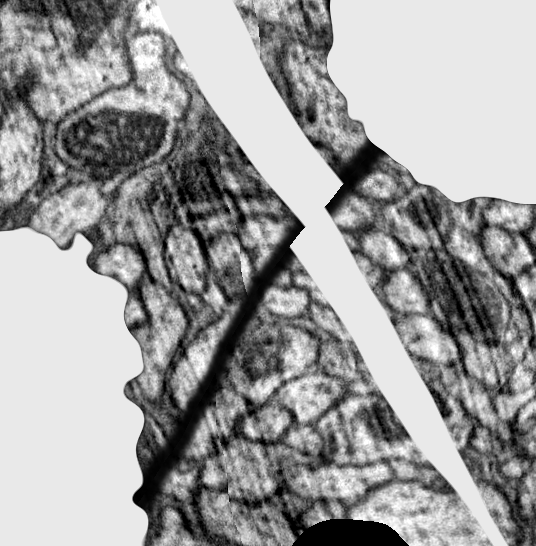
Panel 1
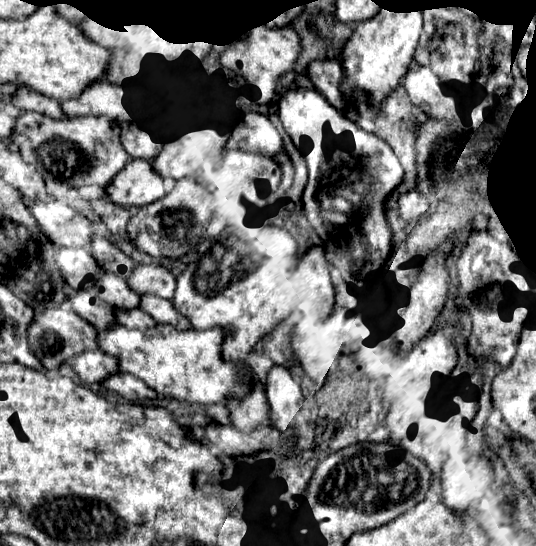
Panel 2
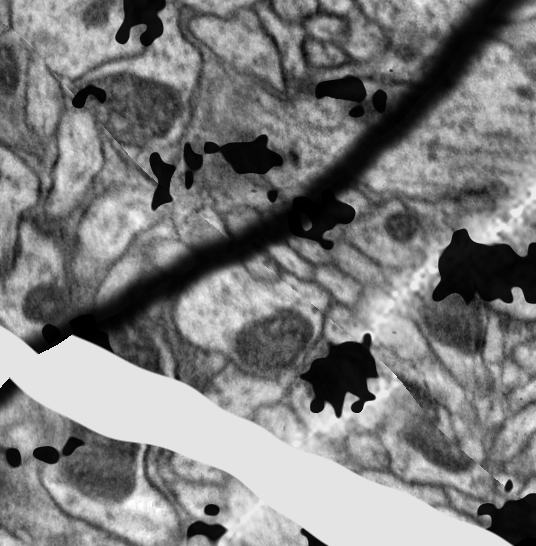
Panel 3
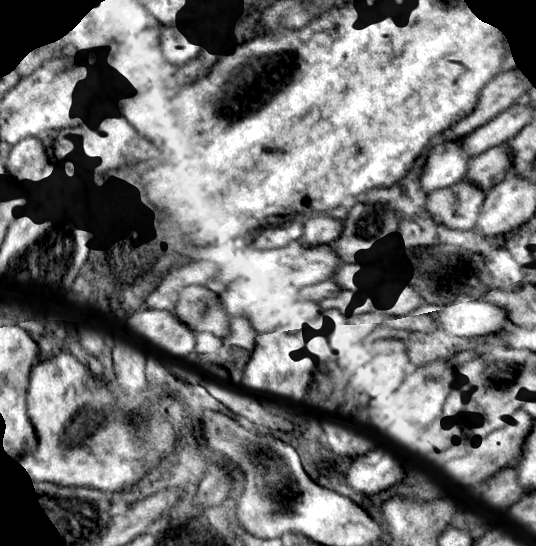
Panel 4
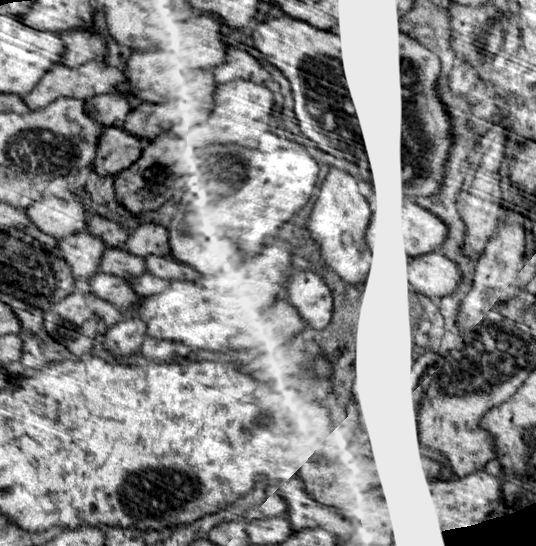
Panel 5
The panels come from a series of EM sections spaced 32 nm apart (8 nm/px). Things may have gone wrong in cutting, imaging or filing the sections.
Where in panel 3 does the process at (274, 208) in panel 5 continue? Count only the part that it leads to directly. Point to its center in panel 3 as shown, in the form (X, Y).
(261, 327)

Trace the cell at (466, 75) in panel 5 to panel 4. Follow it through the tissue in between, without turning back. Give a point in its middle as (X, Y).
(215, 485)

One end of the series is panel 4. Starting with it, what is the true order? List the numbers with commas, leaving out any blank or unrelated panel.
4, 1, 2, 3, 5

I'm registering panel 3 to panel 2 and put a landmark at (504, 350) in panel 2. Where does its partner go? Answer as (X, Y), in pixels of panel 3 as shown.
(30, 234)

